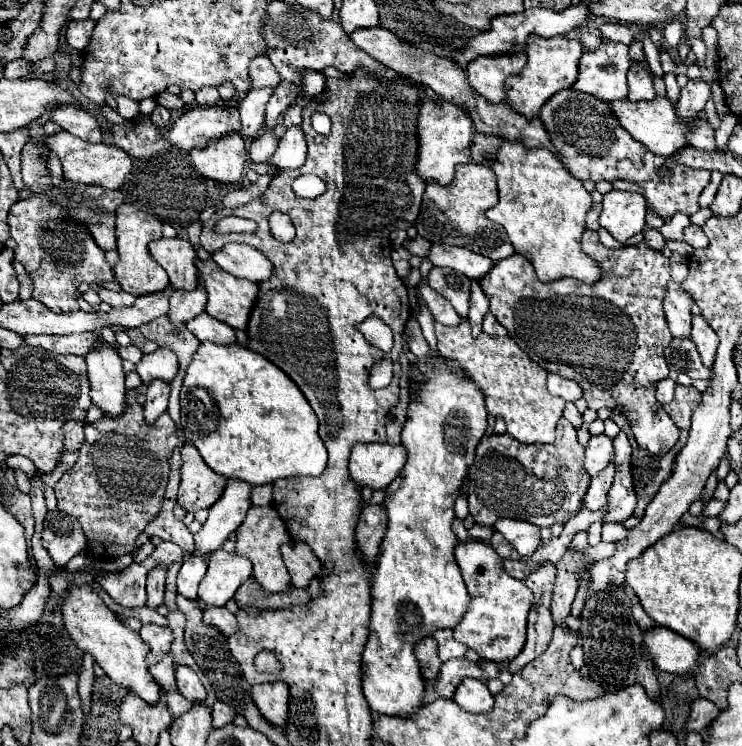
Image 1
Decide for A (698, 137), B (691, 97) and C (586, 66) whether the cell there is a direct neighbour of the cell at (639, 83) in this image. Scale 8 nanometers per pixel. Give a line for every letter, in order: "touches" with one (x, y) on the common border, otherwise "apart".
A: apart
B: apart
C: touches (627, 80)

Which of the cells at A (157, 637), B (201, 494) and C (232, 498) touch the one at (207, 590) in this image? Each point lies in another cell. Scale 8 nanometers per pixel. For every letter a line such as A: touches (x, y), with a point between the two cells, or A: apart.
A: apart
B: apart
C: touches (213, 551)

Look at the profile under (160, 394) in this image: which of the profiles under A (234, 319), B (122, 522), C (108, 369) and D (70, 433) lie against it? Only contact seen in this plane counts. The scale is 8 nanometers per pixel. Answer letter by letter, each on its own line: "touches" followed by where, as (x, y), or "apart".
A: apart
B: touches (155, 419)
C: apart
D: apart

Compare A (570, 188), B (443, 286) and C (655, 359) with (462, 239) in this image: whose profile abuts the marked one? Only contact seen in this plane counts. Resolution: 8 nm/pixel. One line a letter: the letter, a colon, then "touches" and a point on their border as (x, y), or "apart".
A: touches (495, 205)
B: apart
C: touches (505, 257)

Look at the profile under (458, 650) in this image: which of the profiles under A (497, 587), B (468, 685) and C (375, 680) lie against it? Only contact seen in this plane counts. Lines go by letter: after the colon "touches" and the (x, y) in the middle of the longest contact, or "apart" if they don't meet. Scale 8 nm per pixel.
A: touches (458, 641)
B: apart
C: touches (441, 629)

